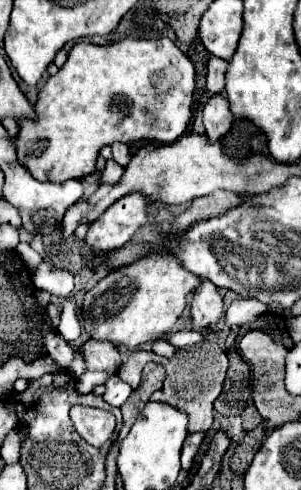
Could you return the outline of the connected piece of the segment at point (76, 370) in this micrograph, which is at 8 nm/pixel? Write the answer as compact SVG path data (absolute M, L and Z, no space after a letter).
M76 340L74 344L72 344L72 348L74 348L74 360L72 360L72 364L70 364L70 374L72 376L76 376L76 378L80 378L84 372L86 372L86 366L84 366L84 360L82 360L82 356L78 354L78 348L80 348L80 342L82 340Z

